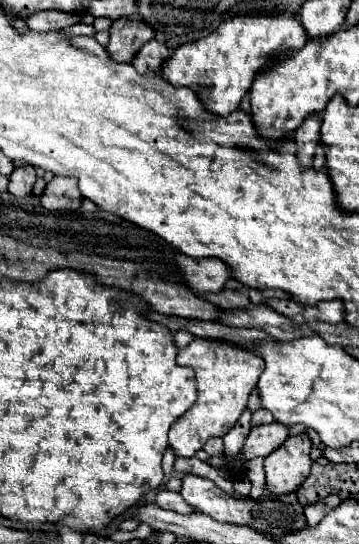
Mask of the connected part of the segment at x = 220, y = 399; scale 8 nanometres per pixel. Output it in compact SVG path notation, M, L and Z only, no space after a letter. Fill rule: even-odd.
M193 338L177 354L177 364L191 366L197 380L197 400L169 430L169 446L177 456L193 456L203 448L205 440L211 436L225 436L233 424L239 420L241 412L247 406L247 398L253 392L265 360L253 350L233 346L221 338Z

